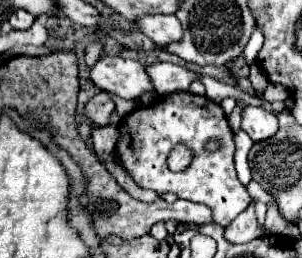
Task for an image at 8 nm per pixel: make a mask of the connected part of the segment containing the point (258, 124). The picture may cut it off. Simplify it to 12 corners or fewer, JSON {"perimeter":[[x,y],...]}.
{"perimeter":[[247,105],[241,129],[253,141],[279,131],[277,117],[263,107]]}

